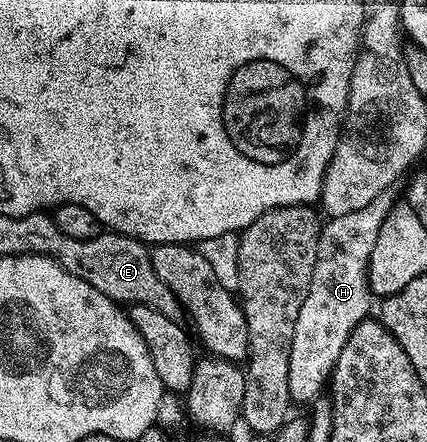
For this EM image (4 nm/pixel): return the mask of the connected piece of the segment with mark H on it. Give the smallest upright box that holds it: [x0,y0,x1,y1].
[288,191,394,405]

